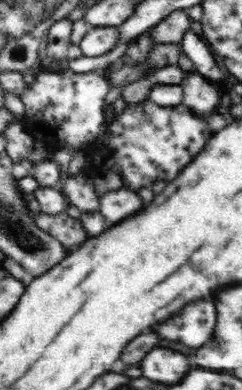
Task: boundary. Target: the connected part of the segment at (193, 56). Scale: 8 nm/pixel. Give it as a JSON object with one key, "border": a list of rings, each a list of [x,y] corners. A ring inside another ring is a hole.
{"border":[[[189,29],[183,35],[180,44],[181,51],[192,61],[193,71],[215,84],[223,77],[223,71],[217,66],[217,61],[209,49],[207,40],[201,39],[201,36]]]}

